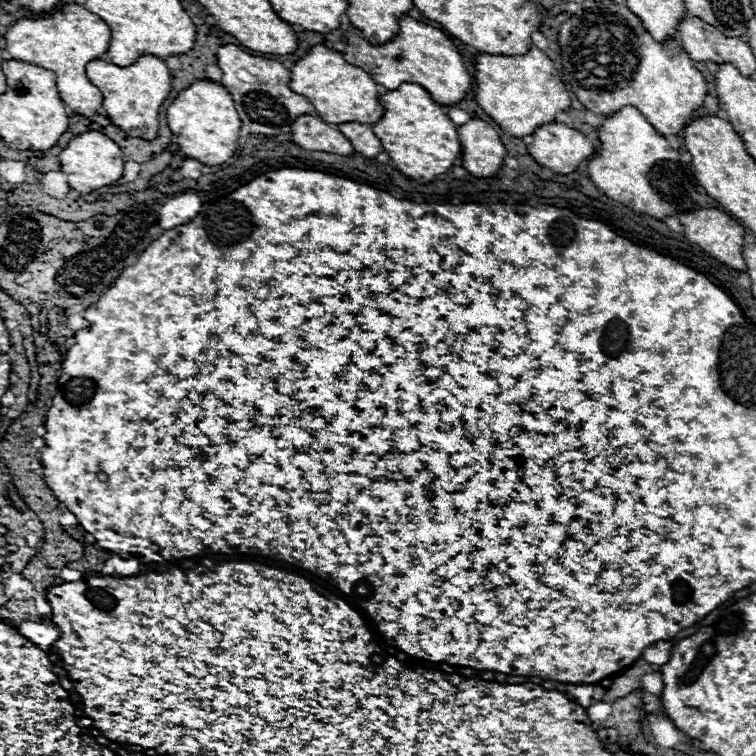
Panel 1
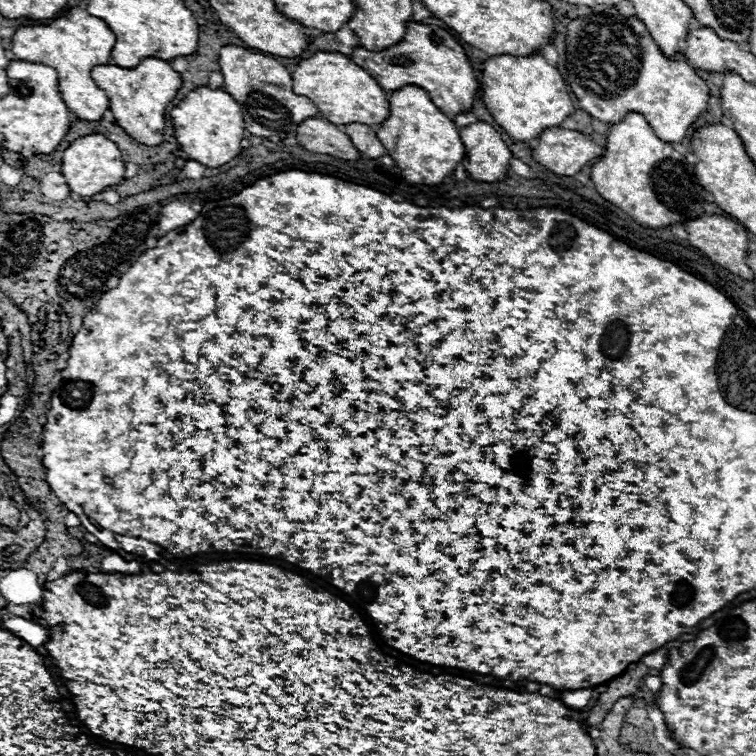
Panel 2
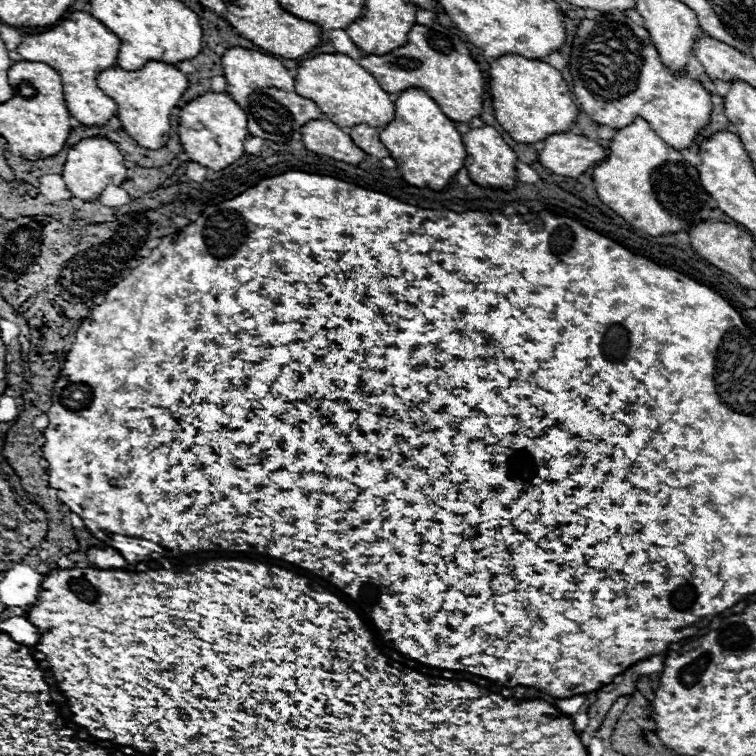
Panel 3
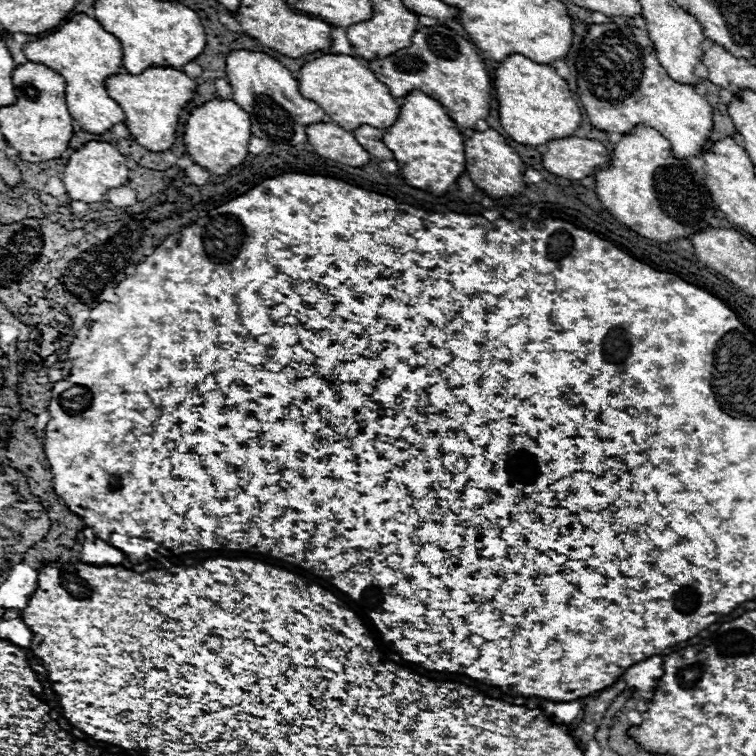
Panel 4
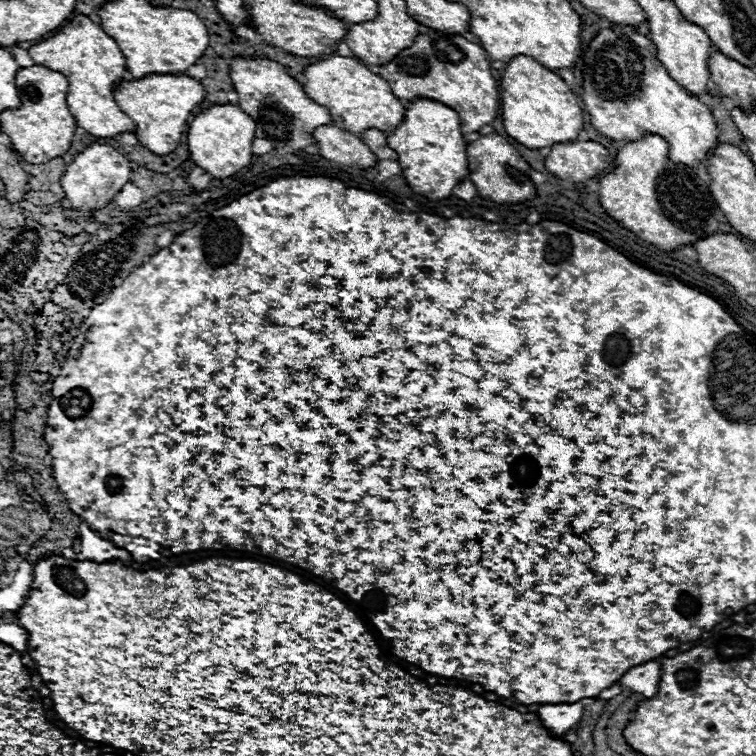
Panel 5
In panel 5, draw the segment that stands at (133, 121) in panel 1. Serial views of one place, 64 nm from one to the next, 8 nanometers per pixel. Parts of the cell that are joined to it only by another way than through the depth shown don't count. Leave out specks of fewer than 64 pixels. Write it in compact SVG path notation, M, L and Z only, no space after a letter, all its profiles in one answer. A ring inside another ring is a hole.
M152 74L138 80L124 80L122 86L114 92L114 98L118 106L134 120L138 126L136 136L142 146L150 148L150 152L170 154L176 150L184 128L188 124L188 118L192 116L192 110L206 98L204 86L190 78L190 76L172 76L172 74Z

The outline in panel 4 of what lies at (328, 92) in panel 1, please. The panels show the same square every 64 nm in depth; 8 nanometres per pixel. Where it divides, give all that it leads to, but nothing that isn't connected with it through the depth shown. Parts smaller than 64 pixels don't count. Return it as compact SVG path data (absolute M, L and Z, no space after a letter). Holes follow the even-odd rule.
M324 54L304 64L300 68L298 88L304 98L310 98L318 106L322 106L324 112L328 112L328 116L332 118L332 122L348 132L354 132L358 124L374 124L374 128L388 130L400 114L400 104L390 94L386 84L382 84L374 76L374 72L370 72L352 56Z

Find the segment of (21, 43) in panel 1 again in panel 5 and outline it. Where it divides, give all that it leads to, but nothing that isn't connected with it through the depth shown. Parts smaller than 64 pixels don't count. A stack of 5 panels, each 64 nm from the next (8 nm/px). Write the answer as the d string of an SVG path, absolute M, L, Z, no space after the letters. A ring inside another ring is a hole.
M78 14L54 36L32 46L28 52L40 66L58 70L68 78L68 108L80 128L96 138L114 138L122 132L136 132L136 124L114 100L114 86L126 76L126 60L114 38L110 38L100 24Z

